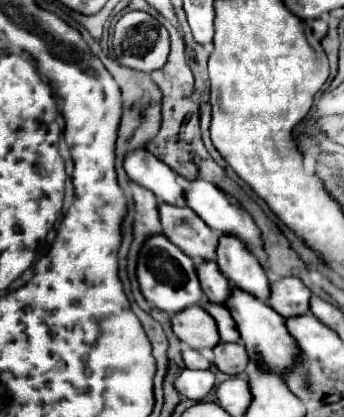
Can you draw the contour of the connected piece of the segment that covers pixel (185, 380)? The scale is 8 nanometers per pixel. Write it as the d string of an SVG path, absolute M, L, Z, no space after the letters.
M183 369L175 379L175 389L193 401L203 401L205 395L213 389L215 375L211 371L195 371L195 369Z

